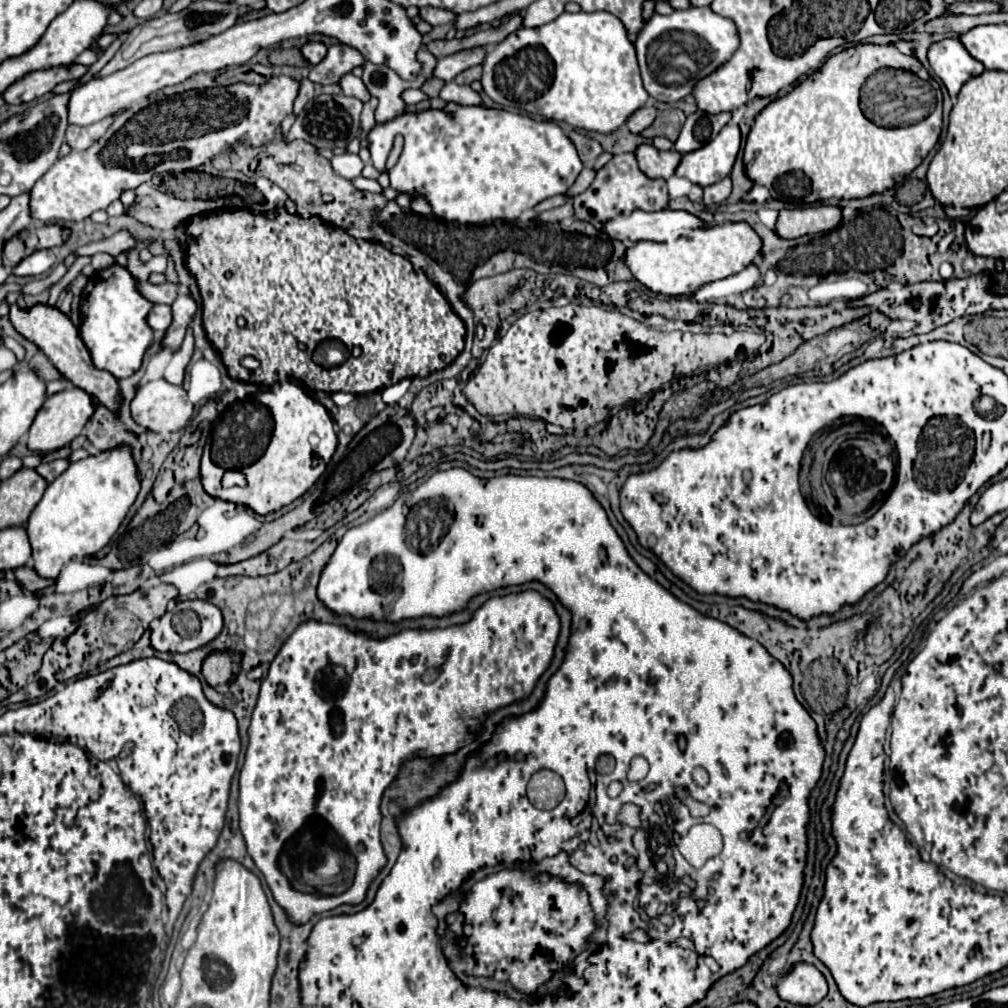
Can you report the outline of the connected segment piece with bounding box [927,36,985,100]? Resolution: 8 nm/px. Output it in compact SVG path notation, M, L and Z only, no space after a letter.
M957 36L953 38L945 38L941 42L933 42L929 46L927 52L929 64L933 68L933 72L943 80L943 84L949 90L951 100L957 98L961 86L973 78L979 76L985 68L979 60L975 60L965 46L961 44L961 40Z

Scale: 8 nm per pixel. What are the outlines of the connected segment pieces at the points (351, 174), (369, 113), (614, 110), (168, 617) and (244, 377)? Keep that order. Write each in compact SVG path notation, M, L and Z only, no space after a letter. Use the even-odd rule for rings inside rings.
M339 154L339 156L333 156L331 158L331 166L333 170L343 176L343 178L355 178L355 176L361 176L361 170L363 170L363 162L359 160L357 154Z
M369 100L369 102L365 102L365 106L363 106L363 112L361 112L361 126L363 126L363 138L365 138L365 134L373 128L373 124L375 124L375 118L373 118L373 112L375 112L375 106L377 106L377 100Z
M563 12L559 18L539 28L521 26L485 56L481 84L483 92L507 110L525 110L527 114L539 114L547 120L561 120L575 128L603 134L623 126L625 120L649 98L641 82L635 46L629 42L623 24L609 12Z
M187 600L177 602L173 610L167 610L159 620L157 626L151 630L151 646L159 652L191 652L209 644L223 628L221 610L205 600Z
M279 208L279 216L275 220L267 220L265 216L253 216L247 210L235 210L235 212L227 212L221 210L217 214L211 216L195 216L187 222L187 234L191 236L191 240L187 240L189 250L185 256L187 268L191 270L191 274L197 278L199 290L201 290L201 298L203 298L203 328L207 332L207 338L211 340L213 348L221 354L227 372L231 378L241 380L241 382L251 382L251 384L263 384L263 386L273 386L277 382L283 380L297 380L301 384L305 384L307 388L313 390L323 390L323 392L351 392L351 394L367 394L367 392L377 392L381 388L387 388L391 384L397 384L403 378L417 378L417 376L429 376L431 372L437 370L445 370L463 350L463 340L465 340L465 324L463 320L453 312L451 304L447 302L447 298L439 292L439 288L427 278L427 274L423 270L415 270L413 264L405 258L395 254L393 250L385 248L379 242L373 240L357 240L351 238L347 232L343 230L333 230L331 226L327 226L325 222L319 222L319 218L301 218L301 216L291 216L285 212L285 208ZM243 318L243 326L237 324L237 320ZM325 338L337 338L343 344L347 344L347 348L361 348L361 354L355 358L349 358L343 366L337 368L321 368L319 364L315 364L311 360L313 350L317 348L317 344ZM253 356L259 364L261 370L247 370L241 366L241 360Z

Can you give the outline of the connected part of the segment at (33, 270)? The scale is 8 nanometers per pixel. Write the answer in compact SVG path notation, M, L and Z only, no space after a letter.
M49 248L49 250L37 250L31 256L23 258L15 266L13 274L17 274L17 276L41 276L43 272L51 270L53 264L55 264L55 250L53 248Z

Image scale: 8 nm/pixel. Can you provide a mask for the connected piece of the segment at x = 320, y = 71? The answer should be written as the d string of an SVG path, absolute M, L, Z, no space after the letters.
M331 46L327 56L311 68L309 80L317 84L337 84L339 78L355 66L363 66L365 58L351 46Z

